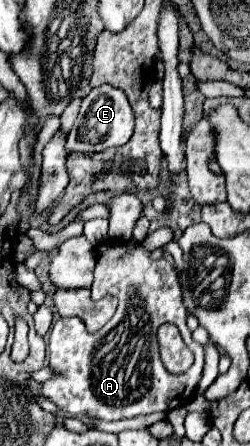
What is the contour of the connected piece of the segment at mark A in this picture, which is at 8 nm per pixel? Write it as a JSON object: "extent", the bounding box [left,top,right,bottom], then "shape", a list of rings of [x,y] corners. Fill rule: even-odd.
{"extent":[43,241,203,421],"shape":[[[105,241],[97,247],[99,261],[95,267],[95,281],[91,287],[91,299],[99,301],[103,297],[117,297],[119,307],[113,319],[99,329],[97,333],[87,333],[83,319],[79,317],[61,317],[49,335],[49,365],[59,375],[51,381],[43,383],[43,397],[49,397],[63,413],[71,417],[83,417],[83,415],[95,415],[105,421],[117,421],[117,419],[129,419],[137,415],[149,415],[157,411],[173,411],[177,407],[183,407],[189,397],[193,397],[197,383],[203,373],[203,347],[191,339],[191,331],[185,325],[187,309],[183,307],[181,299],[181,287],[177,273],[173,265],[165,259],[151,261],[149,255],[143,251],[141,245],[137,245],[133,251],[125,251],[125,245],[117,245],[111,241]],[[163,323],[173,323],[179,327],[187,347],[195,355],[195,363],[181,375],[169,375],[169,371],[163,367],[159,359],[159,347],[157,347],[157,329]]]}

